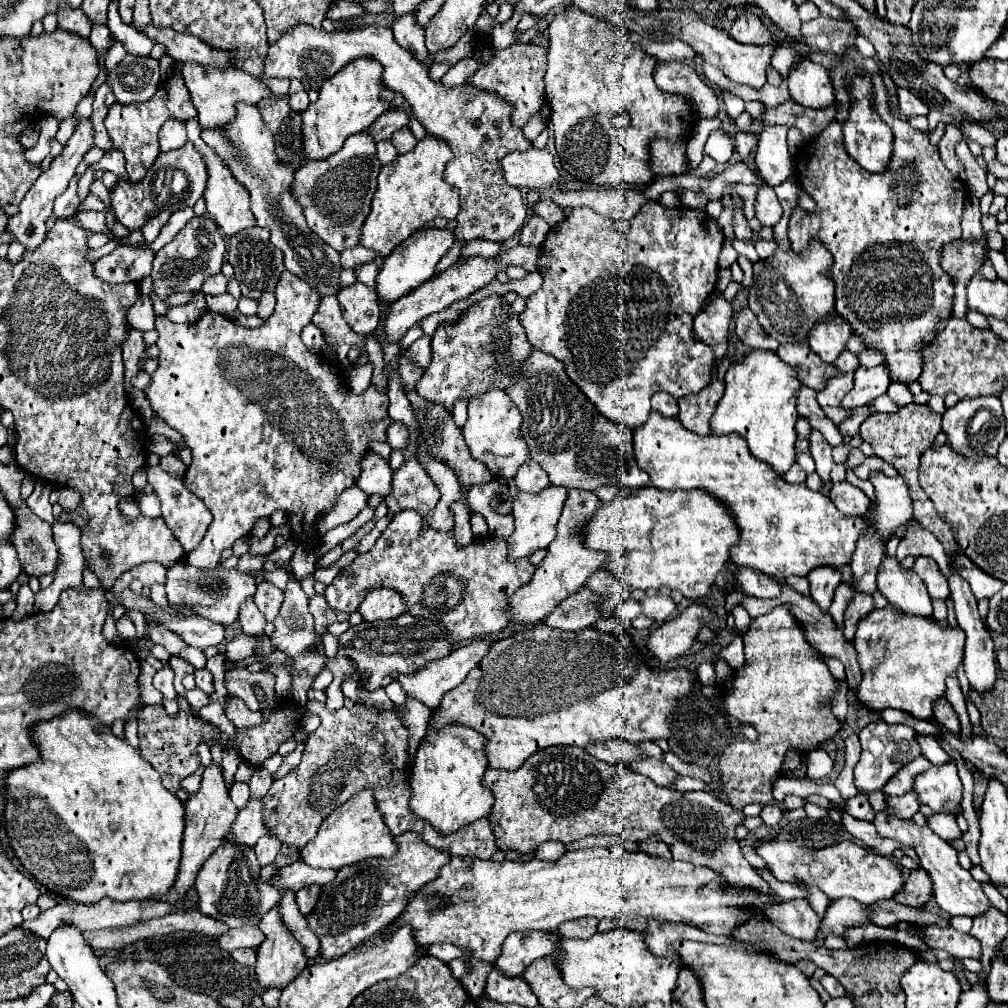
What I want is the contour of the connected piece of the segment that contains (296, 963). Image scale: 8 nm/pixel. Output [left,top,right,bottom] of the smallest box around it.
[256,904,308,988]

